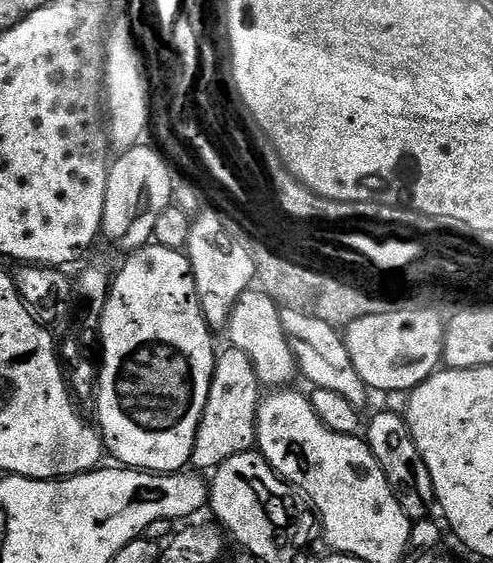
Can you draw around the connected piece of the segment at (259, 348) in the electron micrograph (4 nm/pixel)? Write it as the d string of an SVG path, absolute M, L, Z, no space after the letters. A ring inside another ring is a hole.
M250 288L235 304L229 317L227 335L234 347L240 348L253 362L261 382L269 388L289 388L299 378L297 358L289 337L283 332L281 323L281 310L278 303L274 302L264 290Z

